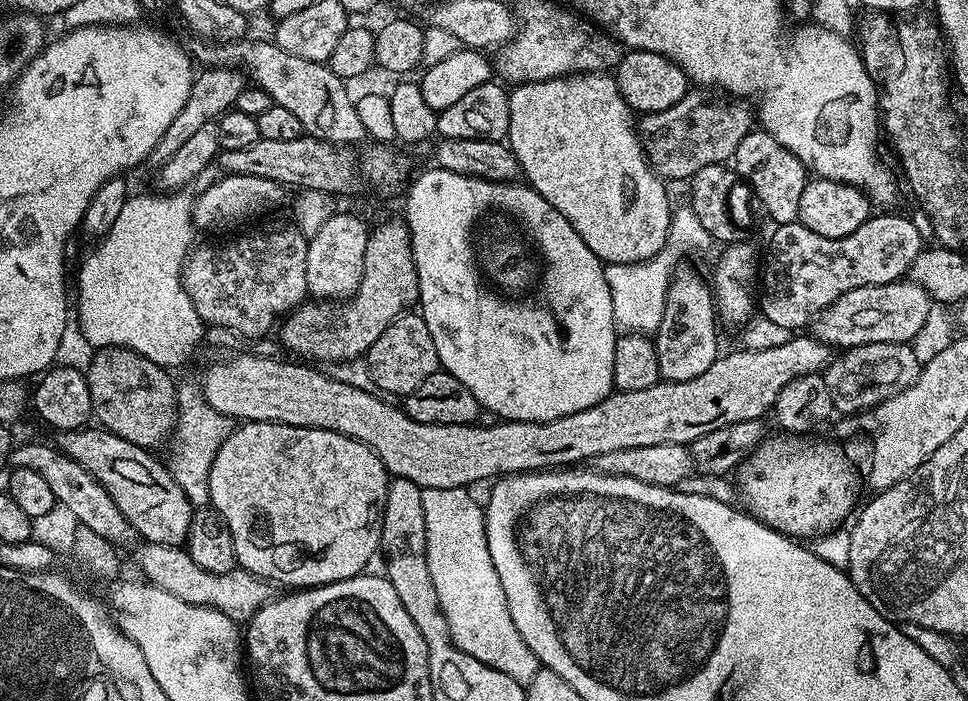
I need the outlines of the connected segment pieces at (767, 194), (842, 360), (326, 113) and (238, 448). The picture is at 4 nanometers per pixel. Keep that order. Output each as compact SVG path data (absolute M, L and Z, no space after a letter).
M751 130L738 143L738 150L734 150L731 163L737 177L748 185L755 203L768 211L773 225L797 223L798 201L802 198L806 183L806 169L797 156L782 146L782 142L775 140L769 132Z
M870 342L866 346L858 346L857 348L841 351L837 355L840 357L837 360L835 357L822 372L826 386L830 390L833 409L840 414L861 413L865 409L880 405L884 400L889 400L897 392L906 390L920 377L920 369L922 367L921 357L916 357L916 352L912 347L911 343Z
M256 40L253 44L245 43L244 56L248 60L252 60L252 74L256 78L255 83L262 90L266 90L270 94L273 104L278 106L286 106L286 110L293 112L298 117L298 122L302 122L305 133L313 136L316 140L329 140L337 146L345 146L354 140L365 139L366 133L362 126L362 121L358 118L358 110L356 104L350 102L346 95L346 86L344 81L338 78L338 74L334 74L328 69L327 63L319 64L318 62L310 62L306 58L298 58L294 54L286 54L286 50L282 50L274 42L268 44L264 40Z
M250 420L241 423L228 437L227 444L220 449L220 454L217 456L212 470L212 498L210 504L230 530L232 541L236 547L236 562L243 571L252 572L265 582L281 580L284 584L296 584L292 586L300 590L307 590L319 588L322 584L333 584L351 576L361 575L367 569L364 567L371 562L372 555L381 551L380 535L382 534L382 518L384 517L389 483L390 477L388 471L384 469L383 462L365 444L350 438L346 434L338 434L330 430L314 430L313 428L299 428L298 426L286 426L274 422Z

